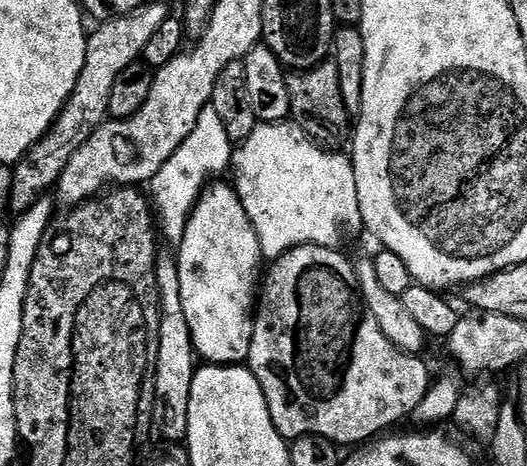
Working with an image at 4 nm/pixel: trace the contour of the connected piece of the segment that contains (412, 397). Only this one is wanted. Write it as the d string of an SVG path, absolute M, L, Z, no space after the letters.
M294 246L280 258L270 263L271 271L266 271L261 282L261 293L257 298L255 315L255 327L253 328L253 340L249 348L249 356L246 365L257 376L257 384L261 384L261 392L265 392L265 400L269 404L269 416L277 428L277 432L285 439L294 440L301 436L316 434L325 436L340 448L355 448L360 444L370 443L380 436L386 435L399 421L410 419L411 413L421 404L426 392L433 383L433 375L427 371L427 366L422 357L414 354L406 354L397 349L381 332L381 324L377 324L377 316L373 316L367 310L363 302L363 295L359 293L359 281L355 279L355 268L352 259L338 254L338 249L329 246Z

